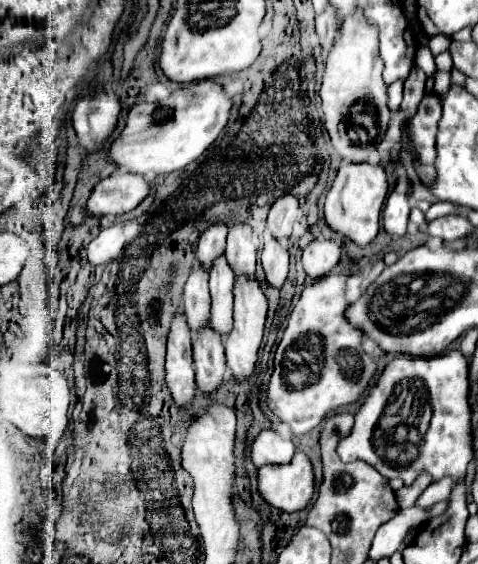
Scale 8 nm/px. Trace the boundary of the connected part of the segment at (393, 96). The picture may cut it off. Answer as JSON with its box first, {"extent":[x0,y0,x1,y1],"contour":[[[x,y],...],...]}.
{"extent":[387,81,403,111],"contour":[[[403,81],[391,83],[389,85],[389,91],[387,91],[387,97],[389,97],[389,101],[387,101],[389,109],[391,111],[397,111],[399,105],[401,105],[401,99],[403,99]]]}

